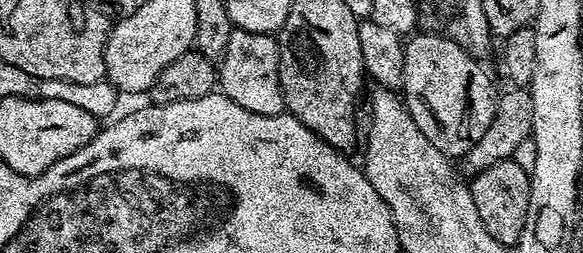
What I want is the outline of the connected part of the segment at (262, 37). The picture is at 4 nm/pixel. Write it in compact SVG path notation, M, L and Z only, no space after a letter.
M233 29L230 44L226 44L224 57L218 62L219 89L246 112L258 112L258 116L285 113L282 84L278 80L279 51L280 43L271 33Z

